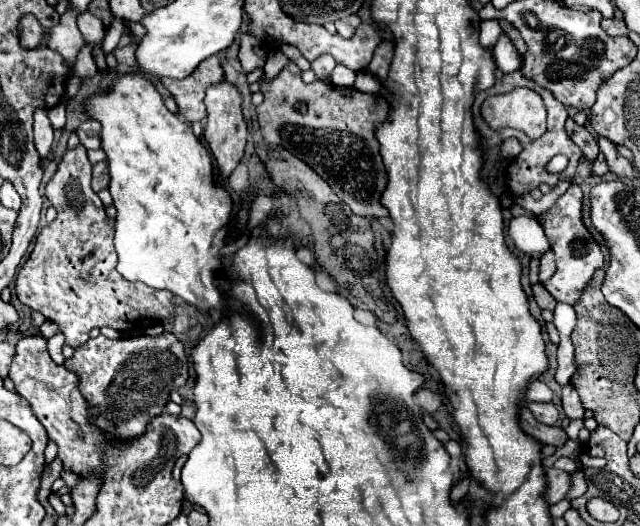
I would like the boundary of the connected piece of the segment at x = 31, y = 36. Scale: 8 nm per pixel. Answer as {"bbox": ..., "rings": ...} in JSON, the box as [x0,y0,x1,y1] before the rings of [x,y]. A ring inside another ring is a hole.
{"bbox":[19,16,43,48],"rings":[[[25,16],[25,18],[21,20],[19,32],[21,32],[21,42],[23,42],[23,46],[27,46],[27,48],[35,48],[35,46],[39,46],[39,42],[43,40],[43,28],[39,26],[38,20],[33,18],[33,16]]]}

